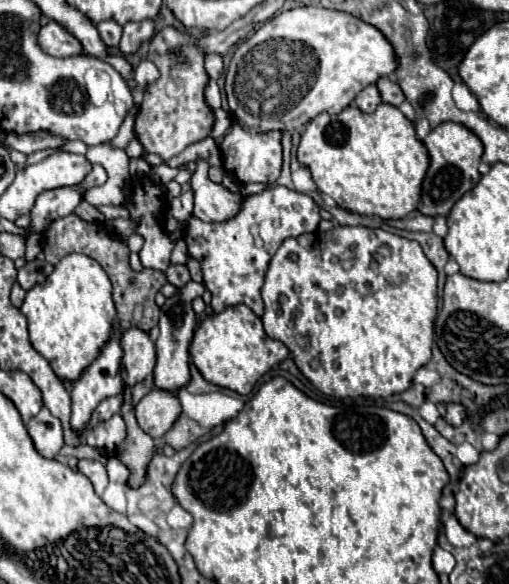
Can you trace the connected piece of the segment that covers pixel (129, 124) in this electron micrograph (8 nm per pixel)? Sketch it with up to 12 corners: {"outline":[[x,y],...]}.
{"outline":[[136,107],[130,109],[128,117],[124,119],[120,133],[108,143],[126,145],[136,137],[134,135],[134,113]]}

